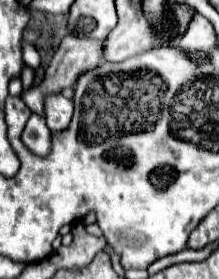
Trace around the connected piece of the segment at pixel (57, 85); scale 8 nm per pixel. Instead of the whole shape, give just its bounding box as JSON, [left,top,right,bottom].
[21,33,104,118]

